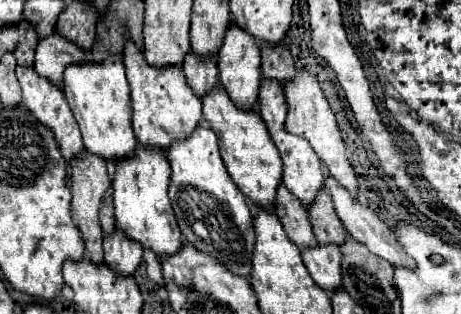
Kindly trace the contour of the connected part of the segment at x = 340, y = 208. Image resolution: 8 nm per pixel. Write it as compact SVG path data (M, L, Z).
M326 176L326 180L324 180L324 188L330 192L332 202L334 202L334 208L336 208L336 214L342 220L344 228L348 230L348 234L352 238L356 238L358 242L366 244L370 248L370 252L374 252L376 256L388 260L394 266L410 266L410 268L414 268L414 262L406 256L406 252L402 250L402 246L394 238L394 232L378 218L378 214L370 206L366 206L360 200L356 200L354 196L350 196L350 192L346 192L346 188L342 188L338 184L338 180L330 180L330 176Z

